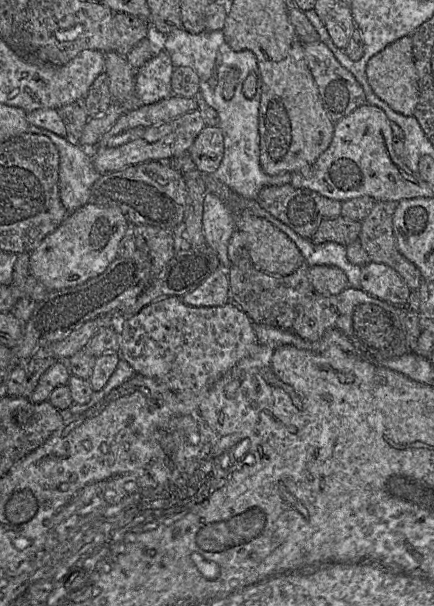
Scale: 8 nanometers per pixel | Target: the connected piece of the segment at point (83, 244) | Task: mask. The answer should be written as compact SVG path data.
M87 203L70 213L30 253L29 273L50 291L82 284L103 273L118 257L119 243L130 228L119 208Z

